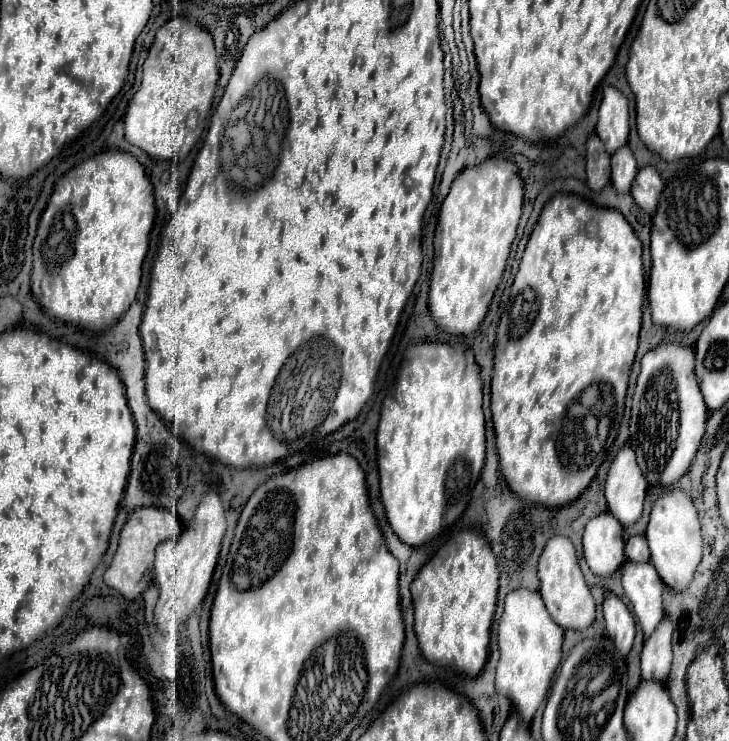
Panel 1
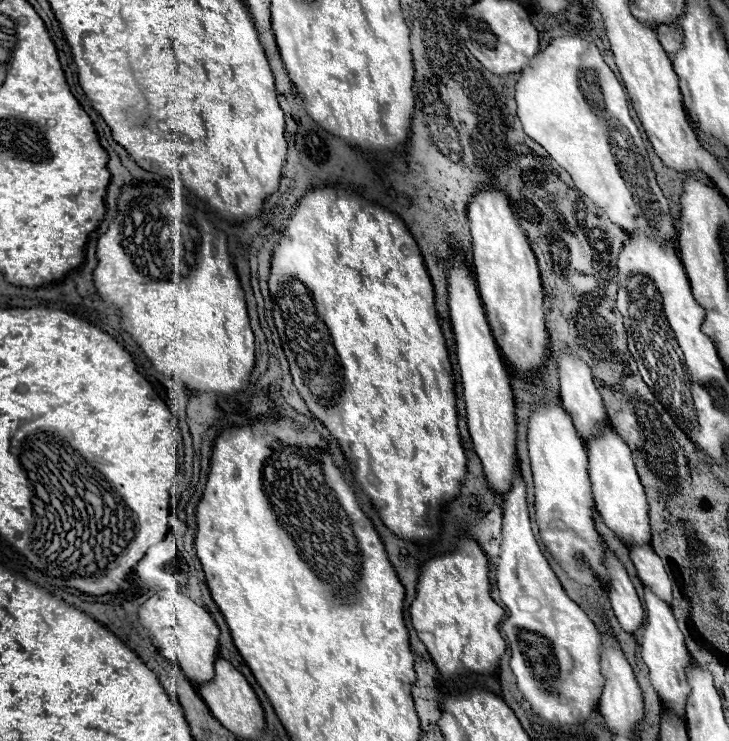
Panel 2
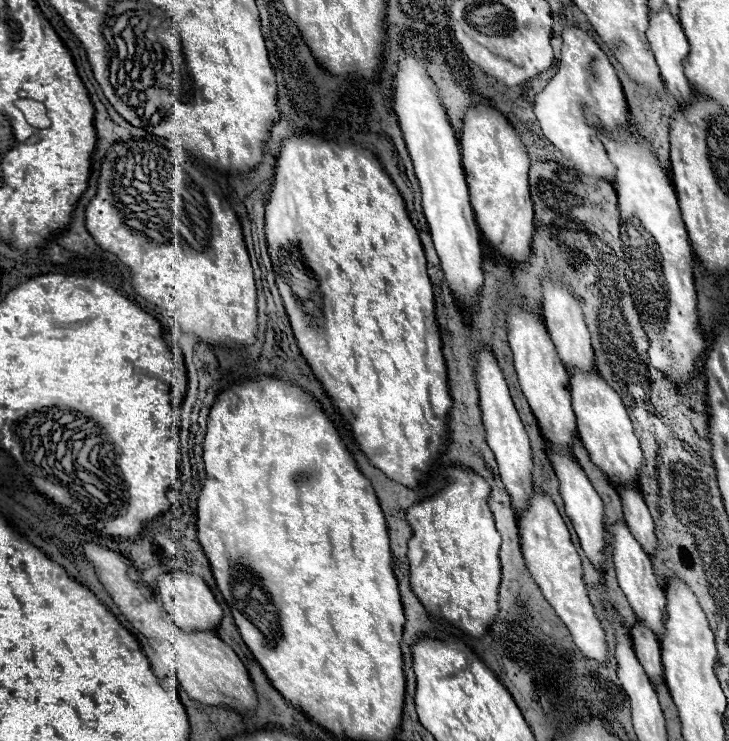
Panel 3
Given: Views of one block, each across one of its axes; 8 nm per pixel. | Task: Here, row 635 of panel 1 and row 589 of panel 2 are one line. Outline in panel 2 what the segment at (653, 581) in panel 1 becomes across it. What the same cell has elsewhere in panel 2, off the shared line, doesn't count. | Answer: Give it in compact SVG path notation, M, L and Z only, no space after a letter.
M648 586L644 588L644 604L646 604L646 632L642 636L642 650L640 650L642 660L650 668L650 682L656 688L662 704L670 708L676 716L684 718L684 706L690 692L690 686L684 674L684 668L690 662L690 654L684 646L684 636L678 630L678 624L670 606L664 600L660 600Z

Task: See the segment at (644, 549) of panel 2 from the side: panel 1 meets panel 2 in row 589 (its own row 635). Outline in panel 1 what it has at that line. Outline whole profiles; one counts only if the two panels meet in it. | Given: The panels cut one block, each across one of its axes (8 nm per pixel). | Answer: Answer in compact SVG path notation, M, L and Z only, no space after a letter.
M664 616L664 622L660 622L656 634L644 640L644 648L640 654L642 680L656 680L656 682L666 680L672 664L670 638L672 638L672 624L670 618Z

